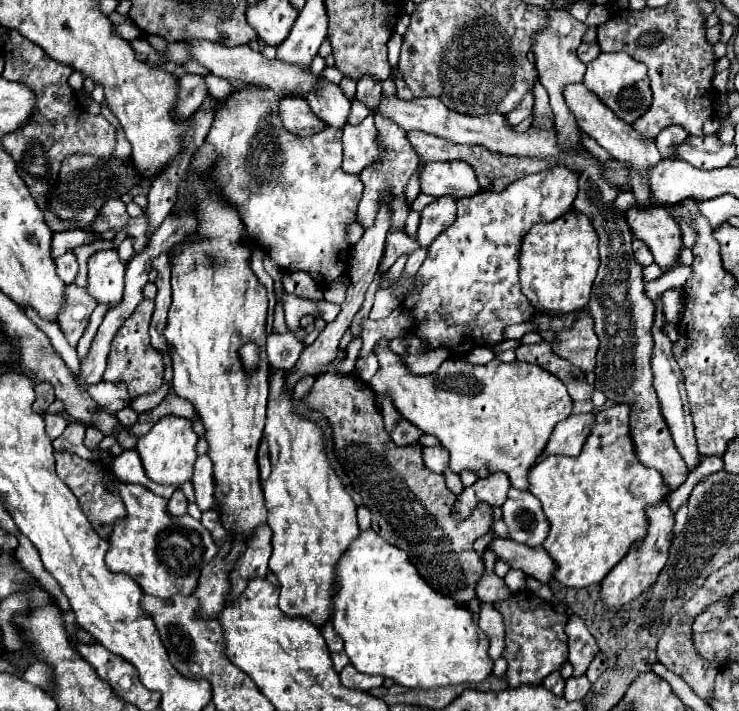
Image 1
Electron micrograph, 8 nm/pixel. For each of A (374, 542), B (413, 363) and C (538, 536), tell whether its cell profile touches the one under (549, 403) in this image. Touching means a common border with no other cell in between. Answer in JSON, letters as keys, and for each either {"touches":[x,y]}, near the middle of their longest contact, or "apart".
{"A":"apart","B":{"touches":[422,375]},"C":{"touches":[519,488]}}

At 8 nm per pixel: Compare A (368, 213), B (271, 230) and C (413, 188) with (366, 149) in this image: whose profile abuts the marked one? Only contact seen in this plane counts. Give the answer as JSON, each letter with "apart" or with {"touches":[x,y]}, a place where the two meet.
{"A":{"touches":[378,144]},"B":{"touches":[342,157]},"C":"apart"}

